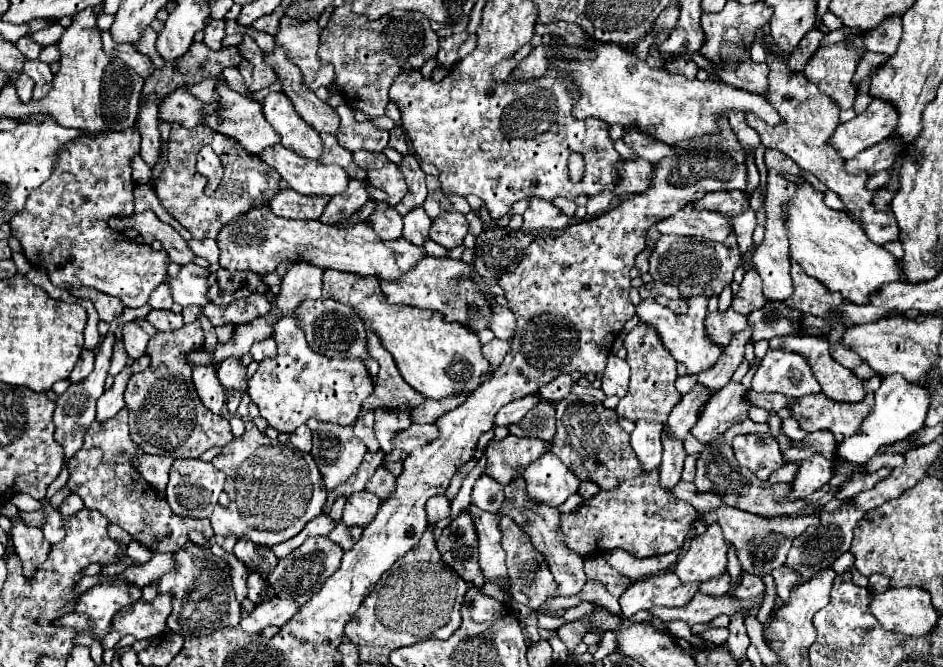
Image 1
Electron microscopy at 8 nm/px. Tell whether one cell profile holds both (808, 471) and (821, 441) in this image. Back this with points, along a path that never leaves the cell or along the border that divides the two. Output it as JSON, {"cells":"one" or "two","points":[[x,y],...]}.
{"cells":"two","points":[[799,463],[803,462],[804,460],[810,459],[810,456],[815,455],[820,455],[825,459],[835,459]]}

